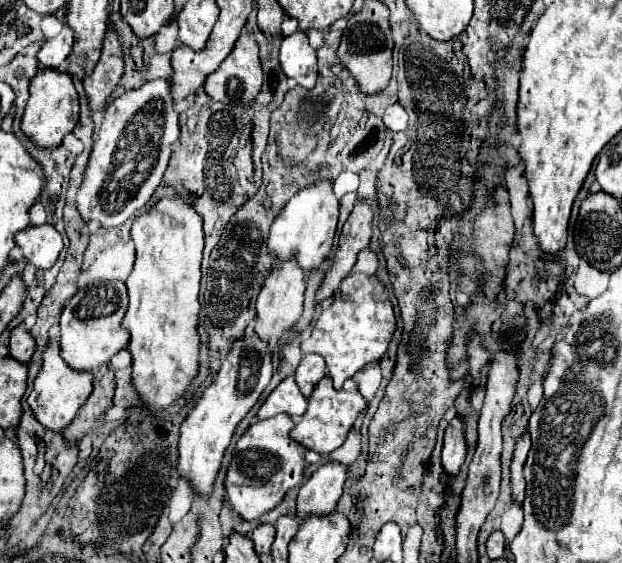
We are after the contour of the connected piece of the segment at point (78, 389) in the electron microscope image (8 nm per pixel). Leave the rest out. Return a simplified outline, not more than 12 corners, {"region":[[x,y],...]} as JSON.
{"region":[[57,339],[43,351],[27,403],[63,431],[93,391],[93,373],[65,365]]}

